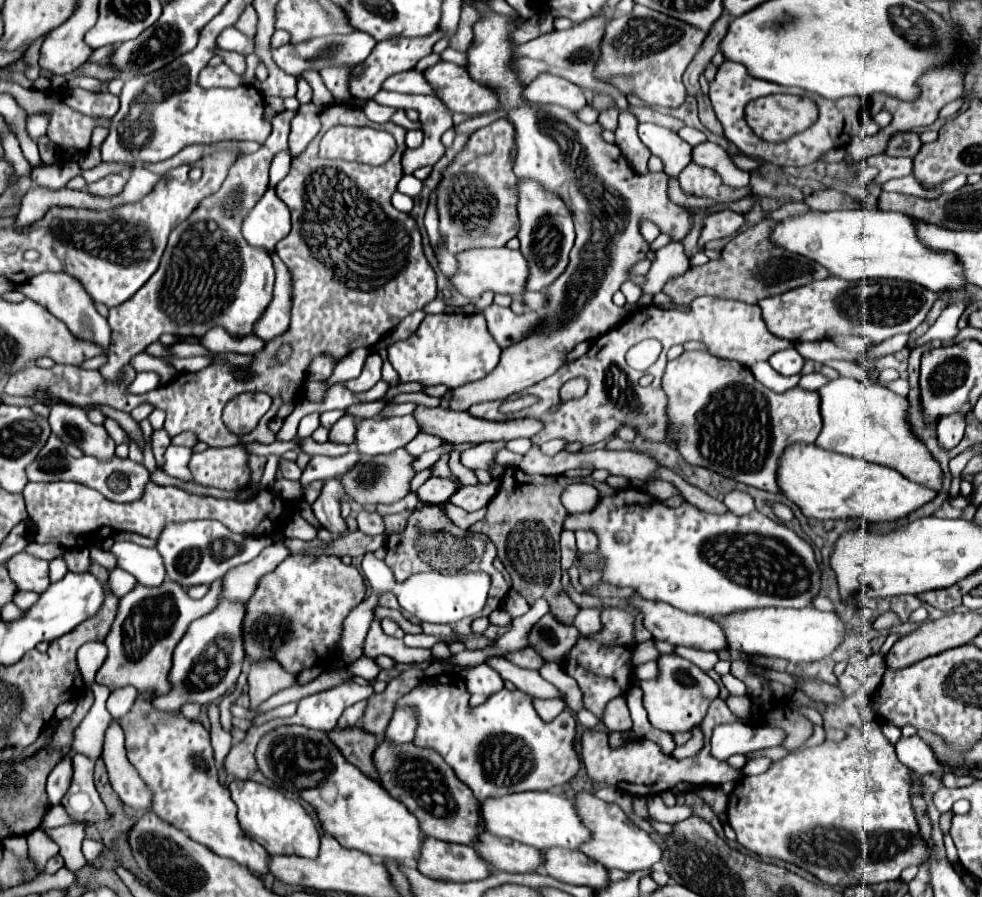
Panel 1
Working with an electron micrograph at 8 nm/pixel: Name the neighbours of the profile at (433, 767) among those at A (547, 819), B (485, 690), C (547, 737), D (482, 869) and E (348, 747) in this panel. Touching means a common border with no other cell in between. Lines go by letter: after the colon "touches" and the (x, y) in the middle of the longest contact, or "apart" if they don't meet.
A: touches (482, 817)
B: apart
C: touches (441, 757)
D: touches (450, 841)
E: touches (375, 762)

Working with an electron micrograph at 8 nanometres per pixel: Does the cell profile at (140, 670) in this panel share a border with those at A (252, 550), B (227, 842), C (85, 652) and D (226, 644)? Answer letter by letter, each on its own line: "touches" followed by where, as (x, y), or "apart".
A: touches (177, 583)
B: touches (144, 695)
C: touches (104, 661)
D: touches (176, 645)

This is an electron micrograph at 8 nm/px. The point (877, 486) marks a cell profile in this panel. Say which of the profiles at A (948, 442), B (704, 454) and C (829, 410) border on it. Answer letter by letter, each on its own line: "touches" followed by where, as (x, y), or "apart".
A: apart
B: touches (781, 456)
C: touches (877, 463)

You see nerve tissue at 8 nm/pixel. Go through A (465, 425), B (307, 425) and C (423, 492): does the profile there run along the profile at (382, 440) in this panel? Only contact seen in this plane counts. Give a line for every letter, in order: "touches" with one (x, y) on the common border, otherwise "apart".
A: touches (417, 421)
B: apart
C: apart

